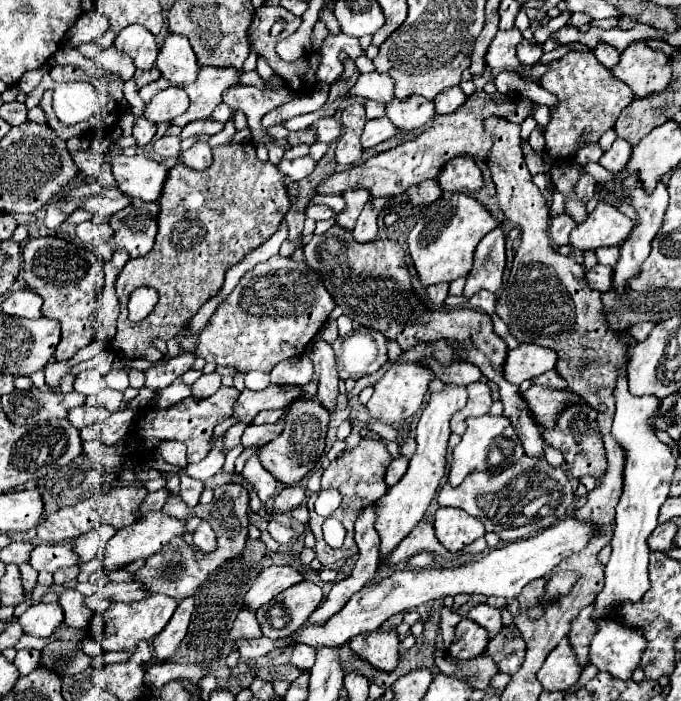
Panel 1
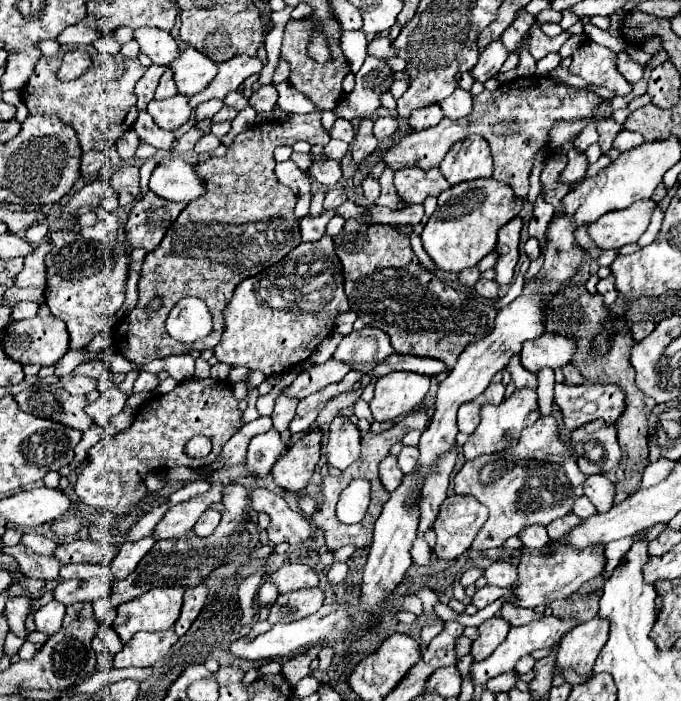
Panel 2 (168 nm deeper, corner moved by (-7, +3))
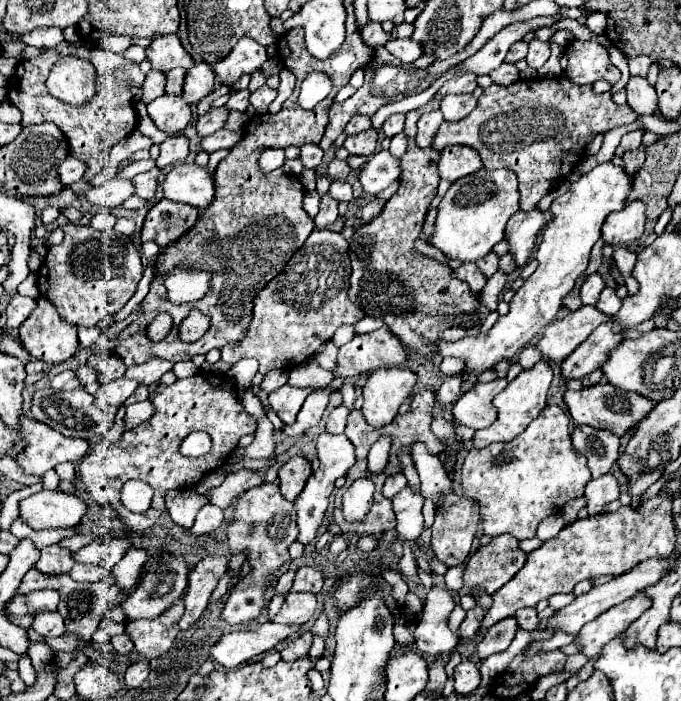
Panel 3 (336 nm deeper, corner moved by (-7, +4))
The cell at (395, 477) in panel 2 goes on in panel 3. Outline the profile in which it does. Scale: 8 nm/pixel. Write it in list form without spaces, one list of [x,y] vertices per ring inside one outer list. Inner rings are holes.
[[[402,472],[398,474],[392,474],[386,478],[386,484],[384,484],[384,496],[386,498],[392,498],[396,492],[400,492],[402,488],[406,486],[406,476]]]

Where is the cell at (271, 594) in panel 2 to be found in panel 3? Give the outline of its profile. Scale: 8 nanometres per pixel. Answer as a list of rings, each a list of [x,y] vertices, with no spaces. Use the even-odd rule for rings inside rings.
[[[288,570],[286,574],[282,574],[278,584],[276,584],[276,594],[288,594],[288,590],[292,586],[292,580],[294,580],[294,570]]]

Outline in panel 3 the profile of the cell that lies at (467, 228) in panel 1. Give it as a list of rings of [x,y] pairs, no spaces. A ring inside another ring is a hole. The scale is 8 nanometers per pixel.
[[[482,168],[476,174],[468,174],[456,180],[444,194],[434,222],[436,230],[428,238],[428,244],[438,248],[448,260],[460,260],[462,264],[476,262],[484,258],[494,244],[504,240],[508,218],[520,210],[518,200],[518,180],[512,170],[500,168],[488,172]]]

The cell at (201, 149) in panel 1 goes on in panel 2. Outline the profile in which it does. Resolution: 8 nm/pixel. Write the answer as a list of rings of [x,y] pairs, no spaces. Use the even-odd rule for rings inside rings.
[[[208,133],[208,135],[204,135],[198,143],[196,143],[196,147],[194,147],[194,151],[198,153],[198,155],[202,155],[202,153],[208,153],[208,151],[212,151],[212,149],[216,149],[220,145],[220,139],[216,137],[216,135],[212,135],[212,133]]]

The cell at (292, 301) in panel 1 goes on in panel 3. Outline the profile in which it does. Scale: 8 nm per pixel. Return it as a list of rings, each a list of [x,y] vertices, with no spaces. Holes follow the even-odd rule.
[[[314,230],[294,258],[288,260],[288,266],[256,294],[248,334],[240,342],[224,346],[220,350],[222,360],[236,364],[242,358],[256,358],[260,362],[260,374],[268,374],[274,368],[292,370],[312,358],[318,346],[330,340],[340,324],[356,324],[364,318],[364,312],[348,300],[350,272],[348,242],[342,234]]]

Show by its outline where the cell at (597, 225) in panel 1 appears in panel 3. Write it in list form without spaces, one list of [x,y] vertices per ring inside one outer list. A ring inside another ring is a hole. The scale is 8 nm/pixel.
[[[634,200],[624,210],[608,214],[602,226],[601,236],[605,243],[612,246],[634,242],[644,234],[646,224],[646,206],[640,200]]]

